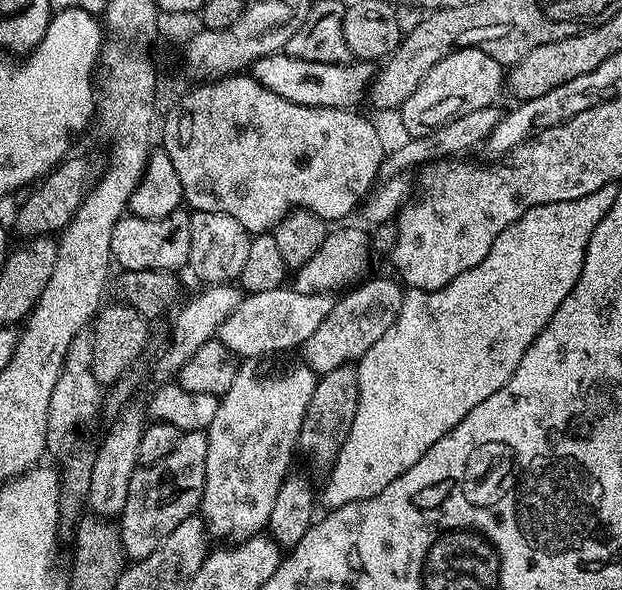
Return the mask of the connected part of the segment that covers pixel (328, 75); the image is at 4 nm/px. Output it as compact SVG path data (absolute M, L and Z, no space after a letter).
M280 53L258 59L253 64L253 78L265 89L273 89L281 97L297 105L310 107L345 107L354 108L355 103L364 102L375 78L376 68L367 61L349 63L322 63L321 61L301 61L297 57Z

